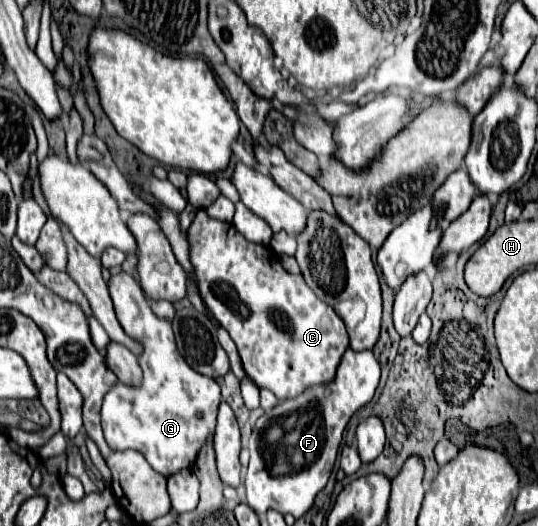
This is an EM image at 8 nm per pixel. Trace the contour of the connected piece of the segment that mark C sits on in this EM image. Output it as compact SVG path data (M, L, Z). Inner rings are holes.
M199 209L195 221L189 227L189 243L191 263L199 279L201 297L219 319L221 327L229 331L239 349L247 377L253 379L259 389L269 389L281 401L301 395L307 387L317 383L331 383L331 379L335 379L337 365L349 347L345 323L331 305L319 301L315 291L307 287L301 275L287 273L279 263L279 257L275 257L269 247L245 241L231 223L207 217L205 209Z

